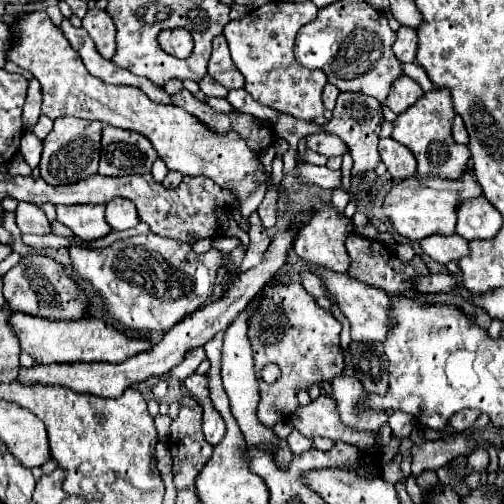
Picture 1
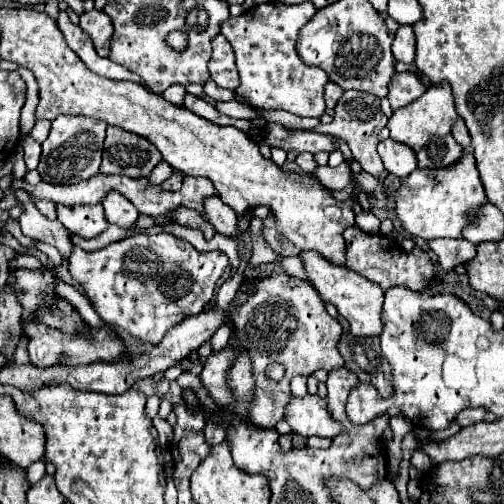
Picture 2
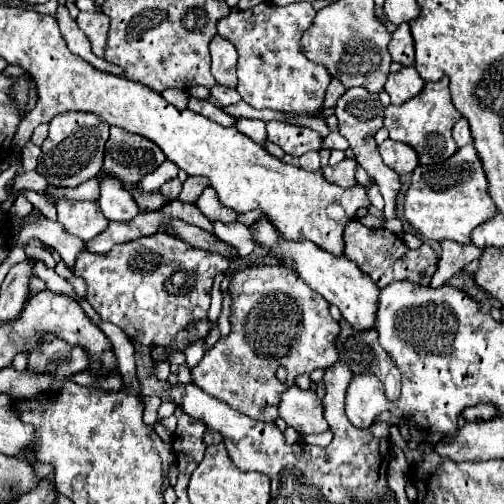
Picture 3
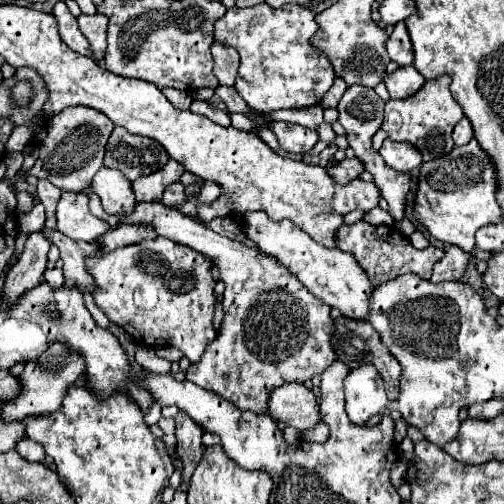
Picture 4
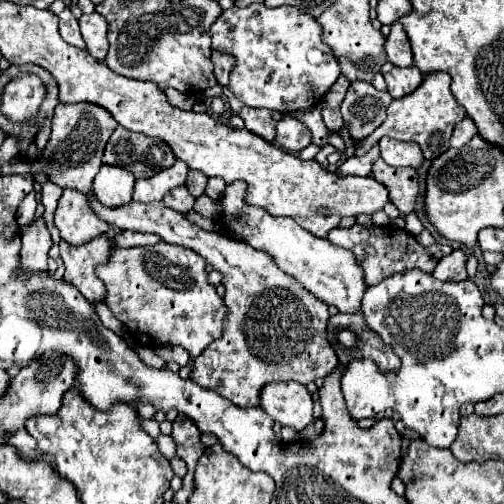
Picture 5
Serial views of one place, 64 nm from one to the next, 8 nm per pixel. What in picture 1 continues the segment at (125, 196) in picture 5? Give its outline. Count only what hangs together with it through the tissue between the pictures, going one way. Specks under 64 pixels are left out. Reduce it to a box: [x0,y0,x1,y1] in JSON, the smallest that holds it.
[106,198,140,230]

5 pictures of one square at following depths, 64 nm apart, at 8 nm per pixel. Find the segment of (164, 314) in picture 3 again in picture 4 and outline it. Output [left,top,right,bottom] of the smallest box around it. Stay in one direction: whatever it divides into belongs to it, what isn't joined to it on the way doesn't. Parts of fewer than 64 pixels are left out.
[88,236,218,364]

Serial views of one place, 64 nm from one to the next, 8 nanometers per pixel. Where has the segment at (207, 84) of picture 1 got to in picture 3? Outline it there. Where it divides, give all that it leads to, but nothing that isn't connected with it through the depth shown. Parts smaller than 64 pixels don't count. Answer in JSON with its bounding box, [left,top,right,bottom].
[210,84,240,106]

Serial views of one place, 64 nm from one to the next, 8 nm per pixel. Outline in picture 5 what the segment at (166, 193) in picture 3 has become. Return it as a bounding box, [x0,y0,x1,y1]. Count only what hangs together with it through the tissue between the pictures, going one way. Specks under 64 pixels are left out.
[164,188,194,214]

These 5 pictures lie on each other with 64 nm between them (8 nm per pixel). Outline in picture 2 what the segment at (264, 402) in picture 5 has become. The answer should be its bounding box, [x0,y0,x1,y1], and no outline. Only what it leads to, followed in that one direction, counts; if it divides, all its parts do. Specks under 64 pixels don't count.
[284,394,342,438]

